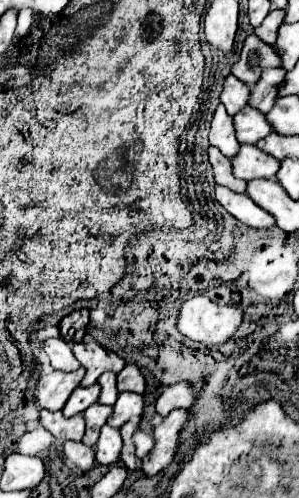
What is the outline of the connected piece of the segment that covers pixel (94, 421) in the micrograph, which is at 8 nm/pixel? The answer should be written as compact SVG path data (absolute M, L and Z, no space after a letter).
M95 403L95 405L91 405L89 409L83 411L85 421L87 421L87 431L85 431L85 437L83 437L83 443L85 443L85 445L93 447L93 445L97 443L99 431L101 431L101 427L107 423L107 419L111 417L111 413L113 413L113 407L109 407L109 405L99 405L99 403Z

